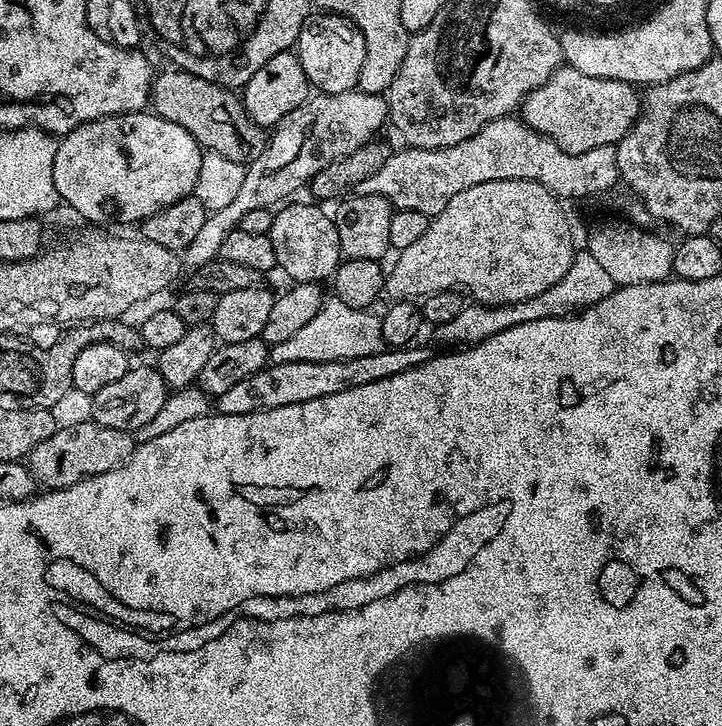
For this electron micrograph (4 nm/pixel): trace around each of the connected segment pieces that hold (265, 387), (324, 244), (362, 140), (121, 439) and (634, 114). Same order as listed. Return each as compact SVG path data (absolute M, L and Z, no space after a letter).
M385 347L378 354L365 354L362 358L342 358L338 362L282 362L269 363L258 374L242 378L226 394L215 397L214 408L221 416L226 414L250 414L260 410L274 410L278 406L294 406L298 402L310 402L314 398L326 398L326 394L342 394L342 390L354 390L354 386L367 386L370 382L382 382L402 370L410 370L430 358L424 348Z
M288 202L273 215L268 231L270 242L274 242L276 268L297 284L314 284L335 276L336 267L342 263L338 230L335 219L328 216L315 203L292 204Z
M357 89L343 91L342 94L313 93L308 100L286 114L285 118L279 120L269 135L267 144L261 154L251 161L246 167L242 180L241 189L237 196L225 207L225 209L209 213L206 222L202 224L200 233L190 242L190 246L182 253L183 265L190 270L200 268L219 257L222 242L226 234L239 227L244 214L250 210L274 208L287 201L296 190L304 187L311 181L314 174L325 169L330 162L353 153L362 145L369 143L373 136L382 126L387 123L388 103L387 99L379 93L361 92Z
M91 422L68 424L65 428L64 425L57 427L46 442L38 442L38 446L28 452L26 463L37 485L48 490L65 488L74 486L88 476L106 474L119 464L125 464L136 445L133 433L126 430L110 430L110 426Z
M557 68L545 84L538 86L518 109L527 128L548 136L570 154L594 150L594 146L615 146L632 127L642 111L642 96L637 85L610 78L590 78L582 70Z

